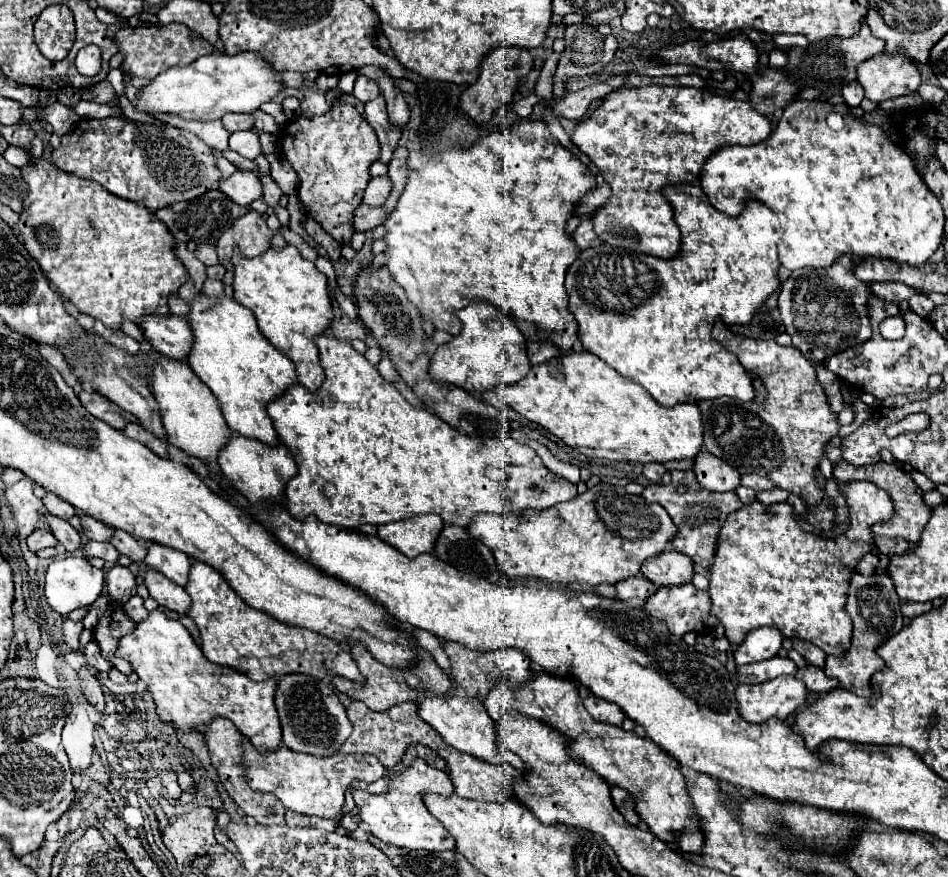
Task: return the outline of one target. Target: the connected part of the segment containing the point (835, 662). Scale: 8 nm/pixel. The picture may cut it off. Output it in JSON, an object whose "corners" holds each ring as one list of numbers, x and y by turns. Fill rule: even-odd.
{"corners":[[853,572,851,576,851,588,849,588,849,600,847,600,847,612,855,622,853,632,853,646,851,650,839,658,839,656,827,656,827,664,823,672,829,678,837,678,841,686,857,696,869,698,873,694,871,690,871,676,885,666,885,662,877,656,877,648,897,634,903,628,903,616,899,610,901,602,897,598,893,580,889,576,861,576,859,572]]}

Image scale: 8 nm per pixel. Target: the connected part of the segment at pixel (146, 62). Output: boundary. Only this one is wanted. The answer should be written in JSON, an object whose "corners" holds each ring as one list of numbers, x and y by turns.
{"corners":[[181,24,119,28,115,38,119,42,119,52,125,54,121,70,129,72,131,76,141,76,141,78,155,78,157,74,165,72,171,66,189,66,199,56,207,56,213,52,213,46,209,46,207,40,191,38,189,28,181,26]]}

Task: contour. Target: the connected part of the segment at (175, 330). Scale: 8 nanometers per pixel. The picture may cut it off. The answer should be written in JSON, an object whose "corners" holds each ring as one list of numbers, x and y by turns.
{"corners":[[149,316,149,318,143,318,141,322,141,328,145,332,145,338,151,342,151,346,165,354,167,358,173,358,173,360,185,360,189,356,189,350,193,348,193,330,189,330,189,320,185,318,177,318,177,316]]}

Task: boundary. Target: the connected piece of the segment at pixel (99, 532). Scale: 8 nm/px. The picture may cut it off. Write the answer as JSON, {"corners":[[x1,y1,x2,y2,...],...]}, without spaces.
{"corners":[[81,516,81,524,83,524,83,536,87,540,95,540,95,542,109,542,113,538,113,530,109,526,105,526,103,522,89,518,89,516]]}

